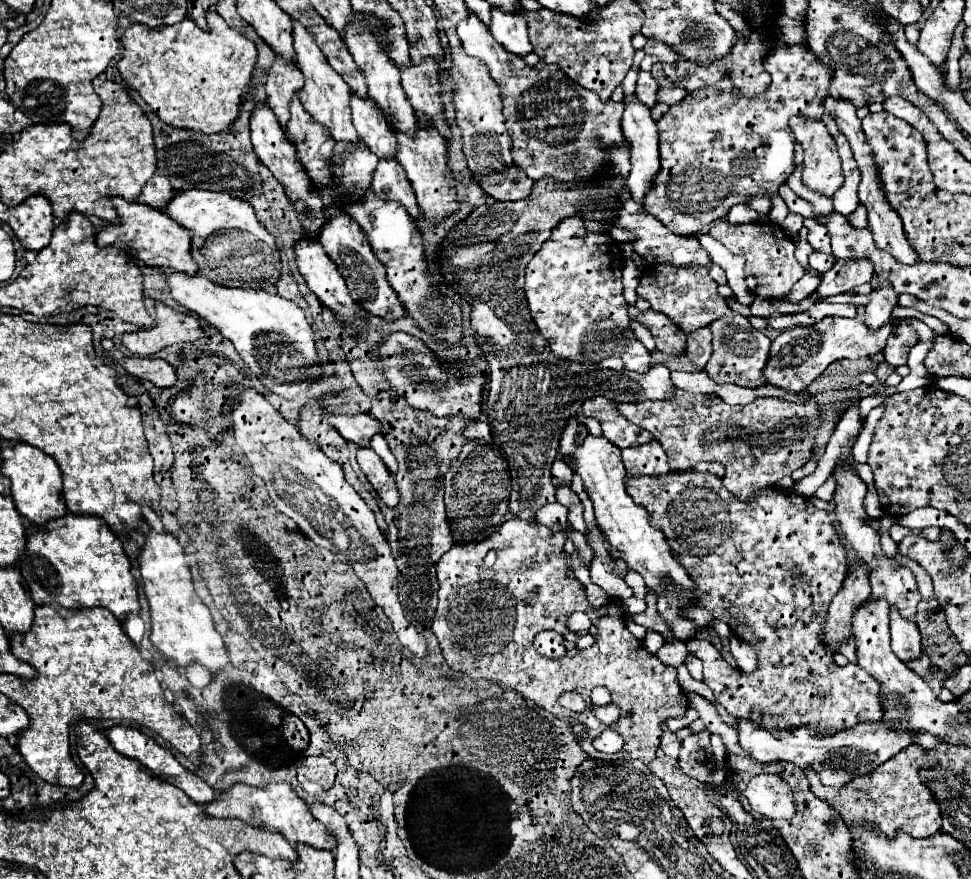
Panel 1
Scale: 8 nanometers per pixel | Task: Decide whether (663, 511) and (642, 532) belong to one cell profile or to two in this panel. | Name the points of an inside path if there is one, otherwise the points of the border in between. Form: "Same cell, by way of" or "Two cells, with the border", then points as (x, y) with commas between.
Two cells, with the border (627, 492), (634, 500), (634, 503), (646, 509), (650, 516), (652, 527), (658, 529), (666, 537), (674, 557)

